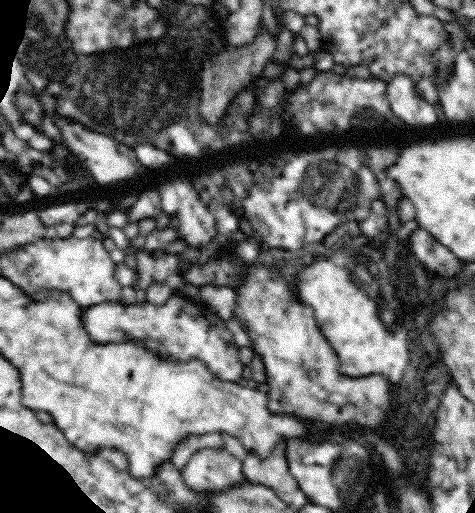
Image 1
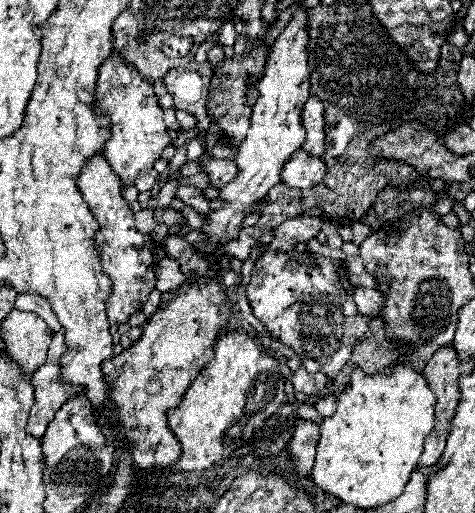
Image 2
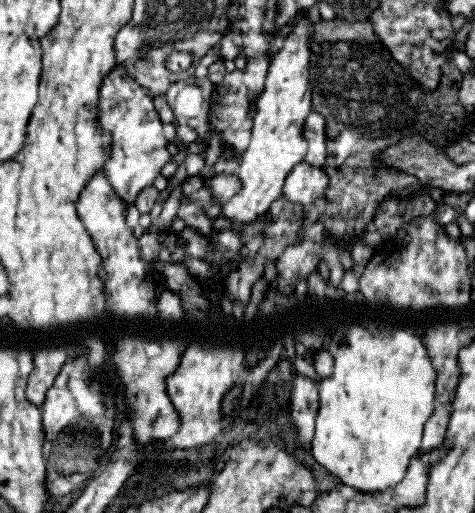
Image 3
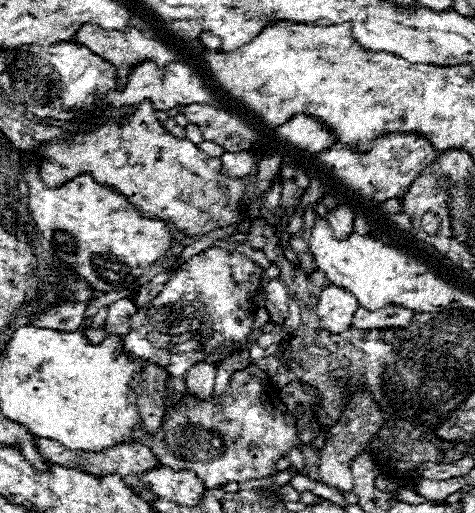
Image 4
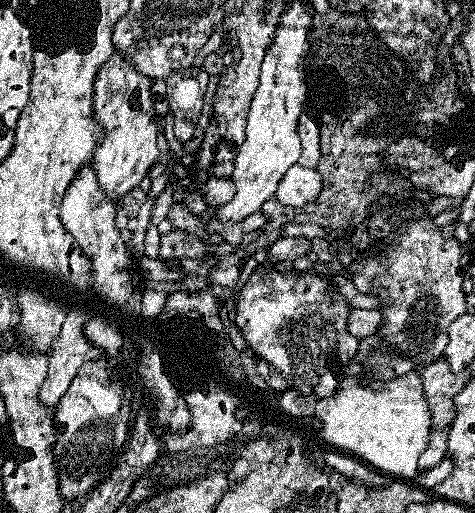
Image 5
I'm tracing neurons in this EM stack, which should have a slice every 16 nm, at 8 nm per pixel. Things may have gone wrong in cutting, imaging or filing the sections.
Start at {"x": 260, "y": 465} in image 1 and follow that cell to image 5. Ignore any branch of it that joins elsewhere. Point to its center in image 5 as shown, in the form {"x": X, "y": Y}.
{"x": 71, "y": 351}

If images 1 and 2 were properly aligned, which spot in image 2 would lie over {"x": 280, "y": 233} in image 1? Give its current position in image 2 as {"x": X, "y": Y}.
{"x": 261, "y": 297}

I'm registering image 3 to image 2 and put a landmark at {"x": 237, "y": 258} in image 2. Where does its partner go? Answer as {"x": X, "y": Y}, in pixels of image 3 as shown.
{"x": 238, "y": 300}

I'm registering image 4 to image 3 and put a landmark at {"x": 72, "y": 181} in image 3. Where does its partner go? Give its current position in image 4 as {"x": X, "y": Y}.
{"x": 326, "y": 107}

